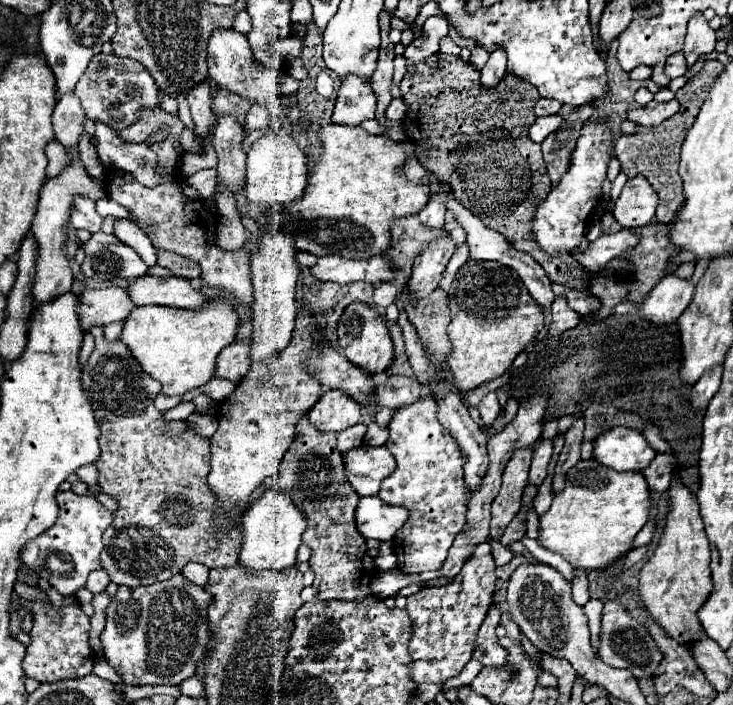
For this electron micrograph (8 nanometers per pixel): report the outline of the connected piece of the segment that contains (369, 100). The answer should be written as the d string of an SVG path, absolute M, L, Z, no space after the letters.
M344 77L336 99L336 107L332 113L332 121L338 125L360 125L362 121L372 119L374 113L376 113L376 97L370 81L362 81L362 77Z

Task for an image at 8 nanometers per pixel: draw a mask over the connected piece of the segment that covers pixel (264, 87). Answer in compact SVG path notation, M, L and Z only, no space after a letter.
M216 29L214 35L210 35L208 41L208 75L210 79L220 85L226 87L234 93L240 93L246 99L252 99L260 105L266 105L272 109L274 119L286 119L288 115L288 107L284 107L284 111L278 111L282 105L282 93L280 93L280 69L258 69L258 65L252 59L252 51L248 47L248 39L246 35L230 29Z

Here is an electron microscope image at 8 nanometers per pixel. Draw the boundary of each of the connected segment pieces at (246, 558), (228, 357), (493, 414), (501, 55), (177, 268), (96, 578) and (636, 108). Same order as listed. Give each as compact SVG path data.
M268 489L262 499L258 499L242 517L242 545L238 563L246 571L282 571L296 565L296 553L302 543L302 533L306 529L304 517L294 503L284 497L282 491Z
M248 339L242 343L232 343L226 349L222 349L222 353L216 359L216 375L214 377L220 377L220 379L246 377L246 373L250 371L248 351L250 351Z
M488 393L488 395L480 401L478 411L480 411L482 421L490 427L490 425L494 423L494 419L498 417L498 413L500 413L500 403L498 403L498 399L496 399L496 393Z
M494 49L494 53L490 53L488 63L480 71L482 73L482 77L480 77L482 85L484 87L494 87L502 79L504 71L506 71L506 51L504 49Z
M160 251L158 253L158 265L170 269L174 275L184 277L184 279L198 279L200 277L200 267L176 253L168 253L168 251Z
M98 569L98 571L90 573L90 577L88 577L88 581L86 581L86 589L92 591L94 595L98 595L98 593L106 591L108 583L110 583L110 579L108 579L106 571L104 571L104 569Z
M672 99L668 103L650 101L646 105L640 105L640 103L632 101L628 105L628 119L634 121L634 123L640 123L644 127L654 127L654 125L666 121L668 117L672 117L678 109L680 109L680 103L676 99Z

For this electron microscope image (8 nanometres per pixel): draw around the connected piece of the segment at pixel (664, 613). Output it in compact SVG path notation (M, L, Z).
M676 465L672 473L672 483L668 489L666 525L662 529L654 555L640 569L638 593L648 613L666 629L666 633L674 637L678 643L686 645L688 641L694 641L702 633L696 611L710 595L712 579L710 579L710 567L708 567L710 547L704 533L704 523L700 519L700 505L696 501L696 495L688 491L686 485L680 481L678 473L680 469Z

